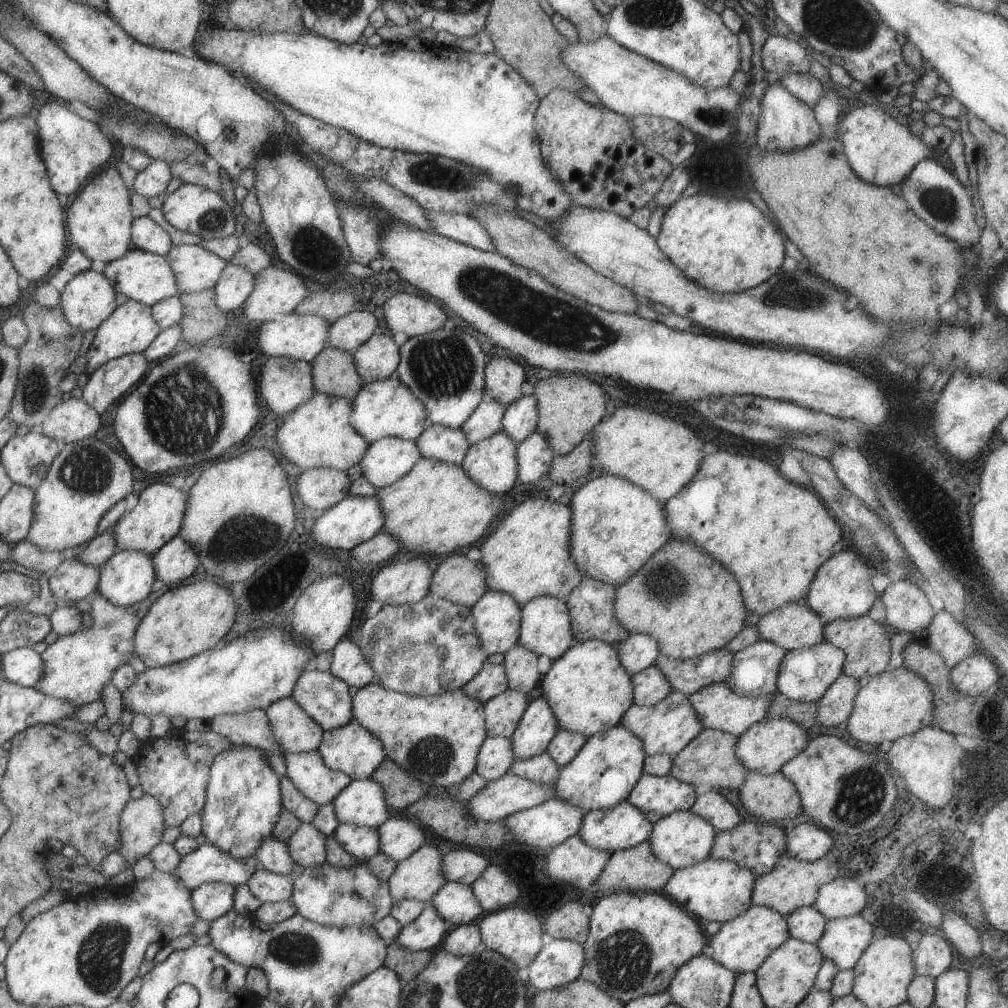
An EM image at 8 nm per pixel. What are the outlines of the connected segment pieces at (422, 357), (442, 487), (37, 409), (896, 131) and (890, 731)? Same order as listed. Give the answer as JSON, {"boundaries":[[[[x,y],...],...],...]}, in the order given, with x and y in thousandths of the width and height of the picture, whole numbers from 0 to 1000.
{"boundaries":[[[[436,325],[405,336],[396,344],[397,358],[391,372],[420,402],[425,421],[456,425],[473,405],[480,391],[481,352],[469,333],[455,325]]],[[[418,452],[397,475],[373,485],[372,492],[381,512],[378,526],[418,552],[438,552],[467,544],[495,508],[499,493],[475,484],[456,461]]],[[[31,298],[23,308],[22,318],[28,325],[28,334],[17,346],[17,379],[9,407],[4,415],[17,423],[20,421],[30,423],[35,428],[51,406],[63,397],[59,378],[68,370],[66,365],[76,355],[83,329],[72,325],[64,317],[59,304],[52,307],[43,306],[35,298]]],[[[861,104],[838,112],[832,122],[836,151],[844,169],[858,181],[871,186],[884,186],[900,177],[904,168],[916,158],[928,157],[930,149],[922,149],[914,138],[890,122],[880,112]]],[[[894,661],[890,664],[878,664],[851,683],[839,724],[844,732],[852,736],[872,739],[876,734],[884,736],[896,729],[906,728],[924,716],[925,688],[921,679],[911,669]]]]}

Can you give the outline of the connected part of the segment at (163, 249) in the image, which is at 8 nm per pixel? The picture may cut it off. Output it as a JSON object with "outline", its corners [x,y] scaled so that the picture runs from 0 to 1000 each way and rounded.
{"outline":[[[148,215],[133,216],[129,228],[130,244],[155,253],[165,253],[171,245],[166,232]]]}

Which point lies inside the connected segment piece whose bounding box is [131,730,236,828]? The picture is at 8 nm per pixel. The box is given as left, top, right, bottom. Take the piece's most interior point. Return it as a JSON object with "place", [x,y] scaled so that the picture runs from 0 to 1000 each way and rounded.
{"place":[173,765]}

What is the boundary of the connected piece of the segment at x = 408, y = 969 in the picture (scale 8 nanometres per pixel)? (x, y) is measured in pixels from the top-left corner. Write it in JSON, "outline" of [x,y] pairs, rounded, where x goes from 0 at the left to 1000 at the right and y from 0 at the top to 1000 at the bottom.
{"outline":[[[384,935],[383,947],[380,959],[392,964],[400,975],[410,972],[425,956],[428,950],[428,944],[403,943],[395,939],[392,936]]]}

